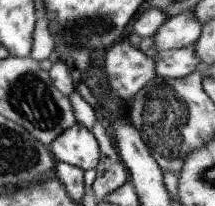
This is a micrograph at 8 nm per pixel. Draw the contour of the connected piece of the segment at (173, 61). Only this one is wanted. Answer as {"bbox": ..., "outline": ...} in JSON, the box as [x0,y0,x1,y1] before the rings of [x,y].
{"bbox":[151,44,199,78],"outline":[[[194,44],[185,48],[162,50],[151,57],[155,62],[157,78],[177,78],[194,74],[199,68]]]}

